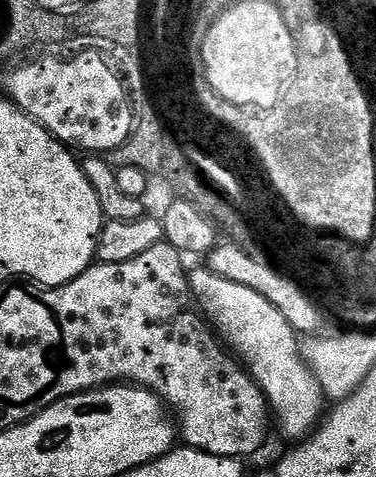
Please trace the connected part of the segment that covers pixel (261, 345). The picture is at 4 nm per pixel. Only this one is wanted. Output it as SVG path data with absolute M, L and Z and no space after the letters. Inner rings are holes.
M208 269L190 270L188 277L192 298L201 302L204 318L243 360L249 374L265 394L276 422L277 419L281 422L282 433L292 441L304 440L315 425L322 422L327 398L321 391L318 377L305 362L293 326L279 309L275 309L275 305L271 305L271 301L267 301L267 297L255 293L255 289L247 289L247 285L235 285L235 281L227 281Z

